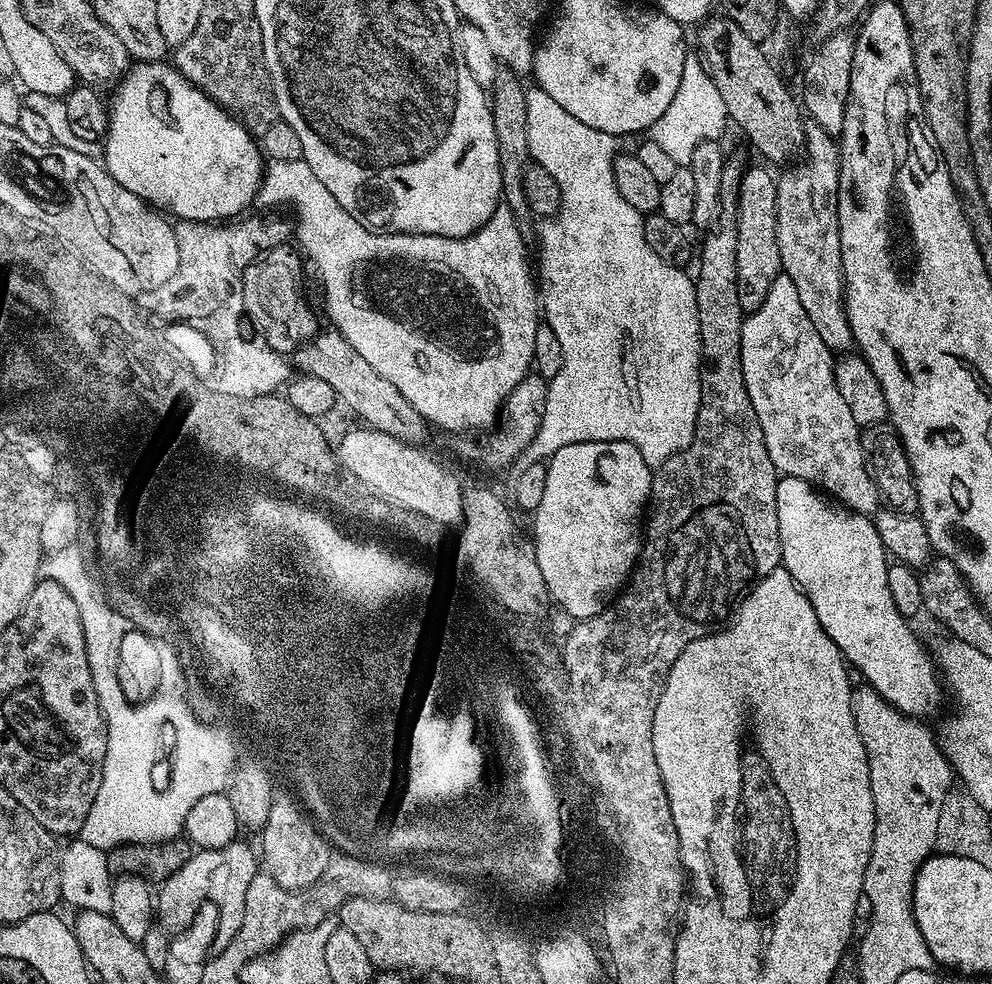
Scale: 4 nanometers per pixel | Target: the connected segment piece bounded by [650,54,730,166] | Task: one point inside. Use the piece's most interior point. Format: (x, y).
(697, 113)

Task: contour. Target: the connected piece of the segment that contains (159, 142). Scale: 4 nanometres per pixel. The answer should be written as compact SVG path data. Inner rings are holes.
M136 62L129 67L119 81L120 93L110 100L110 119L114 126L108 126L108 130L136 130L136 194L149 206L161 213L173 212L174 217L180 220L192 220L203 222L228 222L241 214L247 213L248 207L253 207L256 195L260 192L260 183L264 181L264 169L266 157L258 143L257 137L253 136L228 109L216 103L212 97L206 95L201 88L191 84L175 66L168 62Z

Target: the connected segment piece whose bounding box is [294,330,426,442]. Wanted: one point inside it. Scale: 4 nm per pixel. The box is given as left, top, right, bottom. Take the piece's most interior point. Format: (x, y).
(328, 356)

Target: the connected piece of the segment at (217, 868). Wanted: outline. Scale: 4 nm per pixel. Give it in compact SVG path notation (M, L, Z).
M233 842L224 848L206 848L197 851L190 858L190 862L182 866L182 870L170 874L170 878L159 885L158 920L165 929L186 929L194 922L194 914L198 914L200 907L206 903L216 904L220 917L218 934L212 943L212 952L221 952L226 950L226 946L230 946L234 934L242 930L246 914L246 892L258 871L258 856L254 848L252 853L250 845L240 843Z

